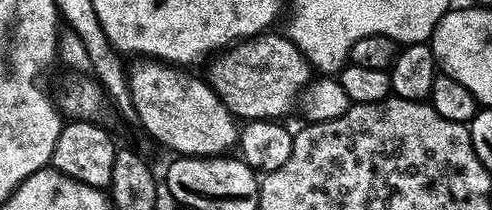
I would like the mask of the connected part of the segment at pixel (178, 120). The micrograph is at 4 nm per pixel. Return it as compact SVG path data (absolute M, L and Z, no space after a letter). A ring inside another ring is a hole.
M140 63L136 70L131 70L130 80L128 86L132 92L132 98L134 99L134 111L136 112L136 121L138 125L141 125L154 140L160 145L165 145L168 149L173 149L173 154L181 157L218 157L227 154L229 151L235 150L238 145L238 121L237 118L232 116L232 113L226 107L226 103L222 103L222 99L212 89L212 86L208 84L207 80L203 76L195 77L192 71L185 71L183 68L167 63Z

